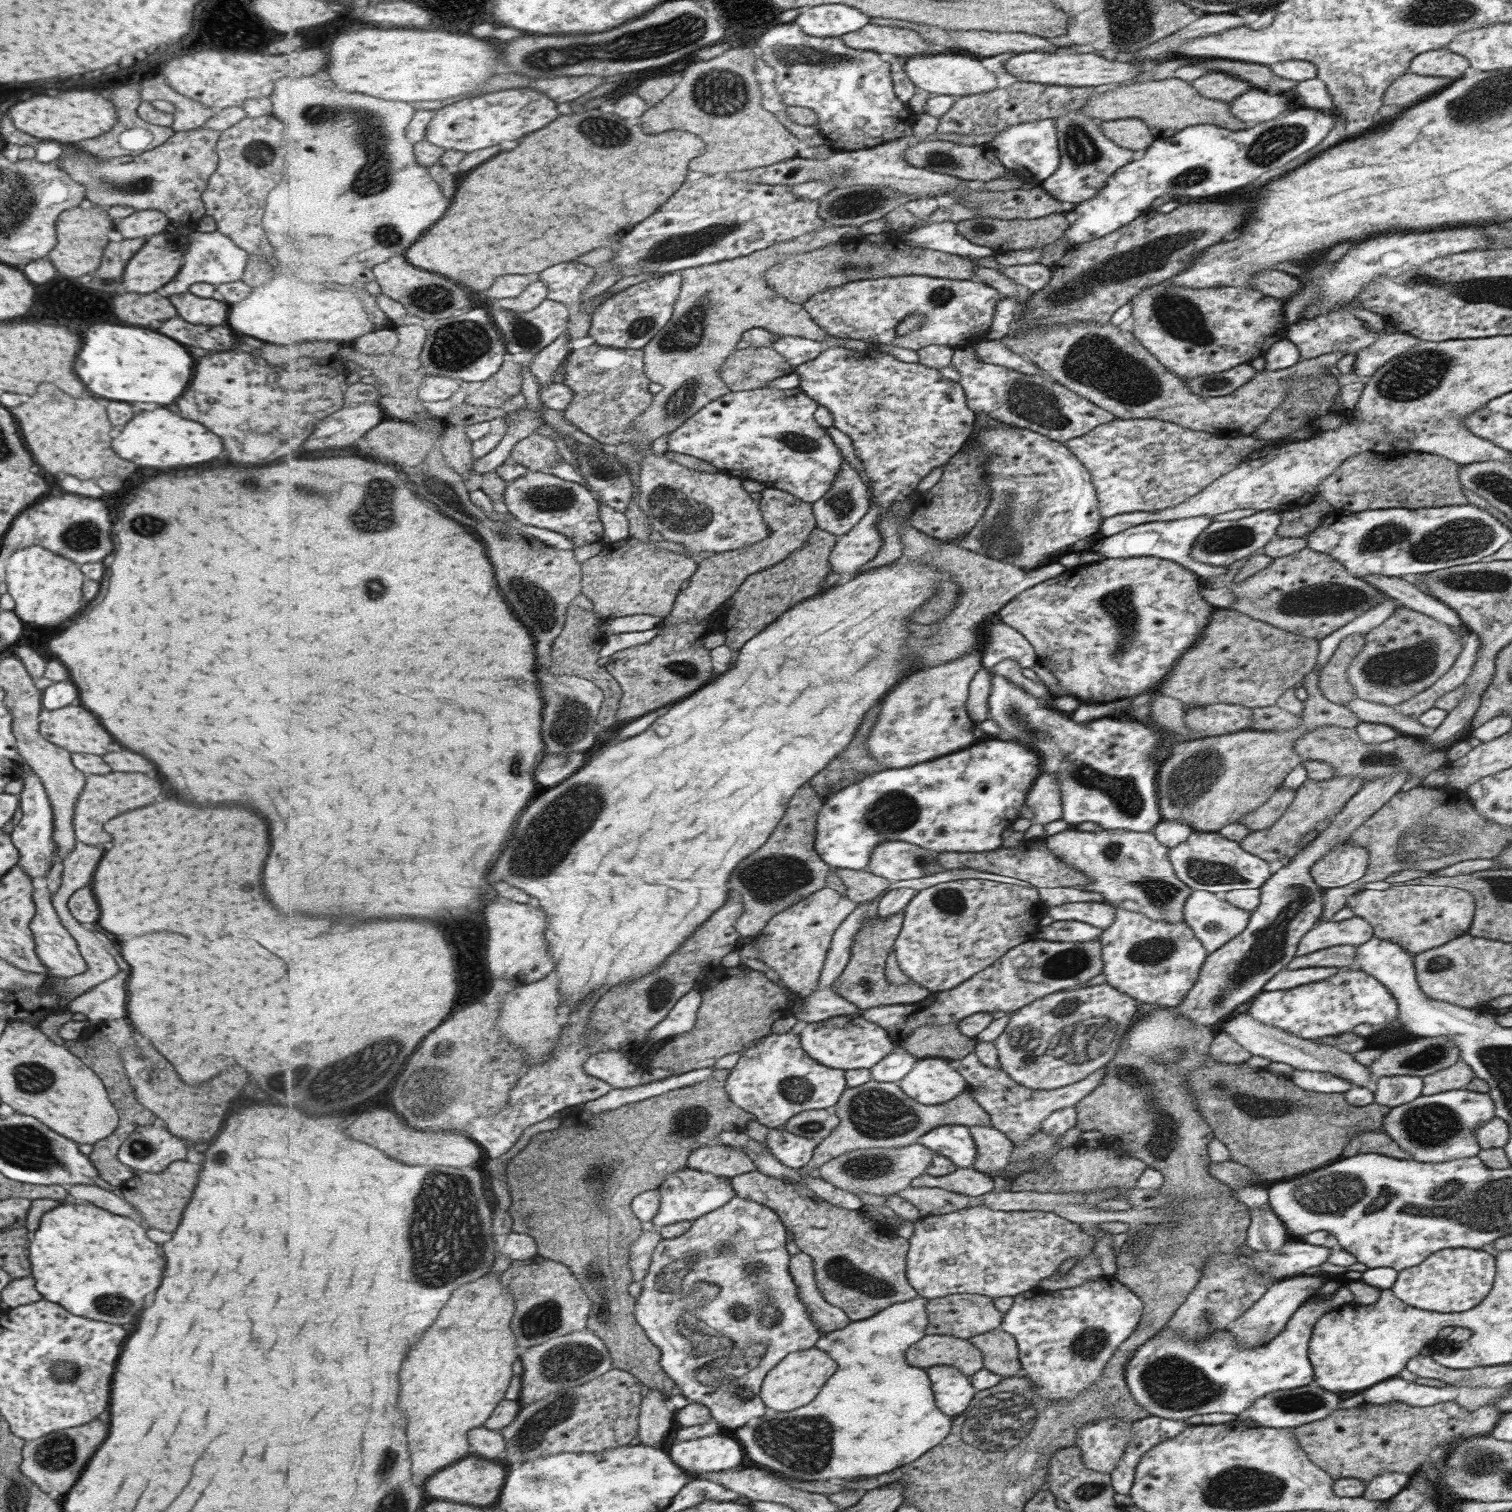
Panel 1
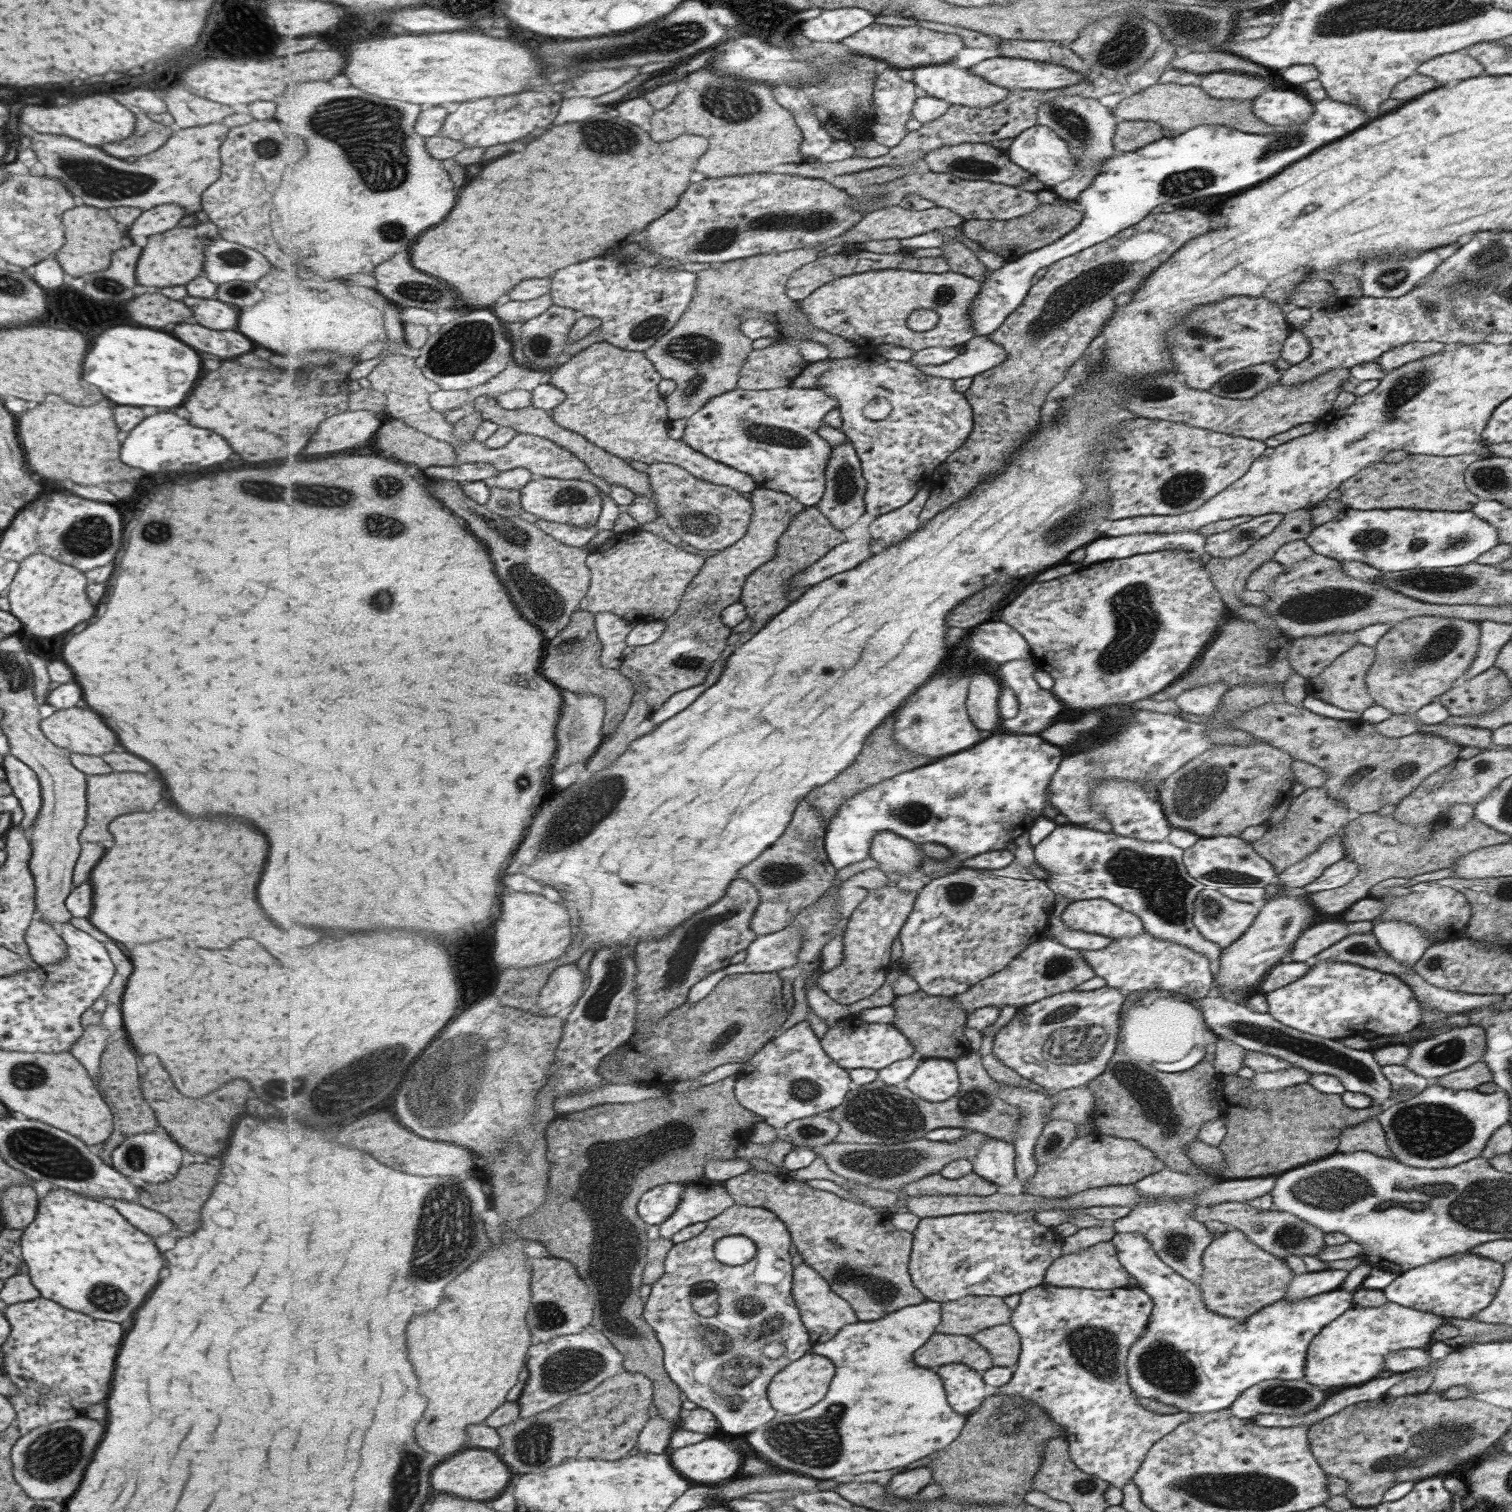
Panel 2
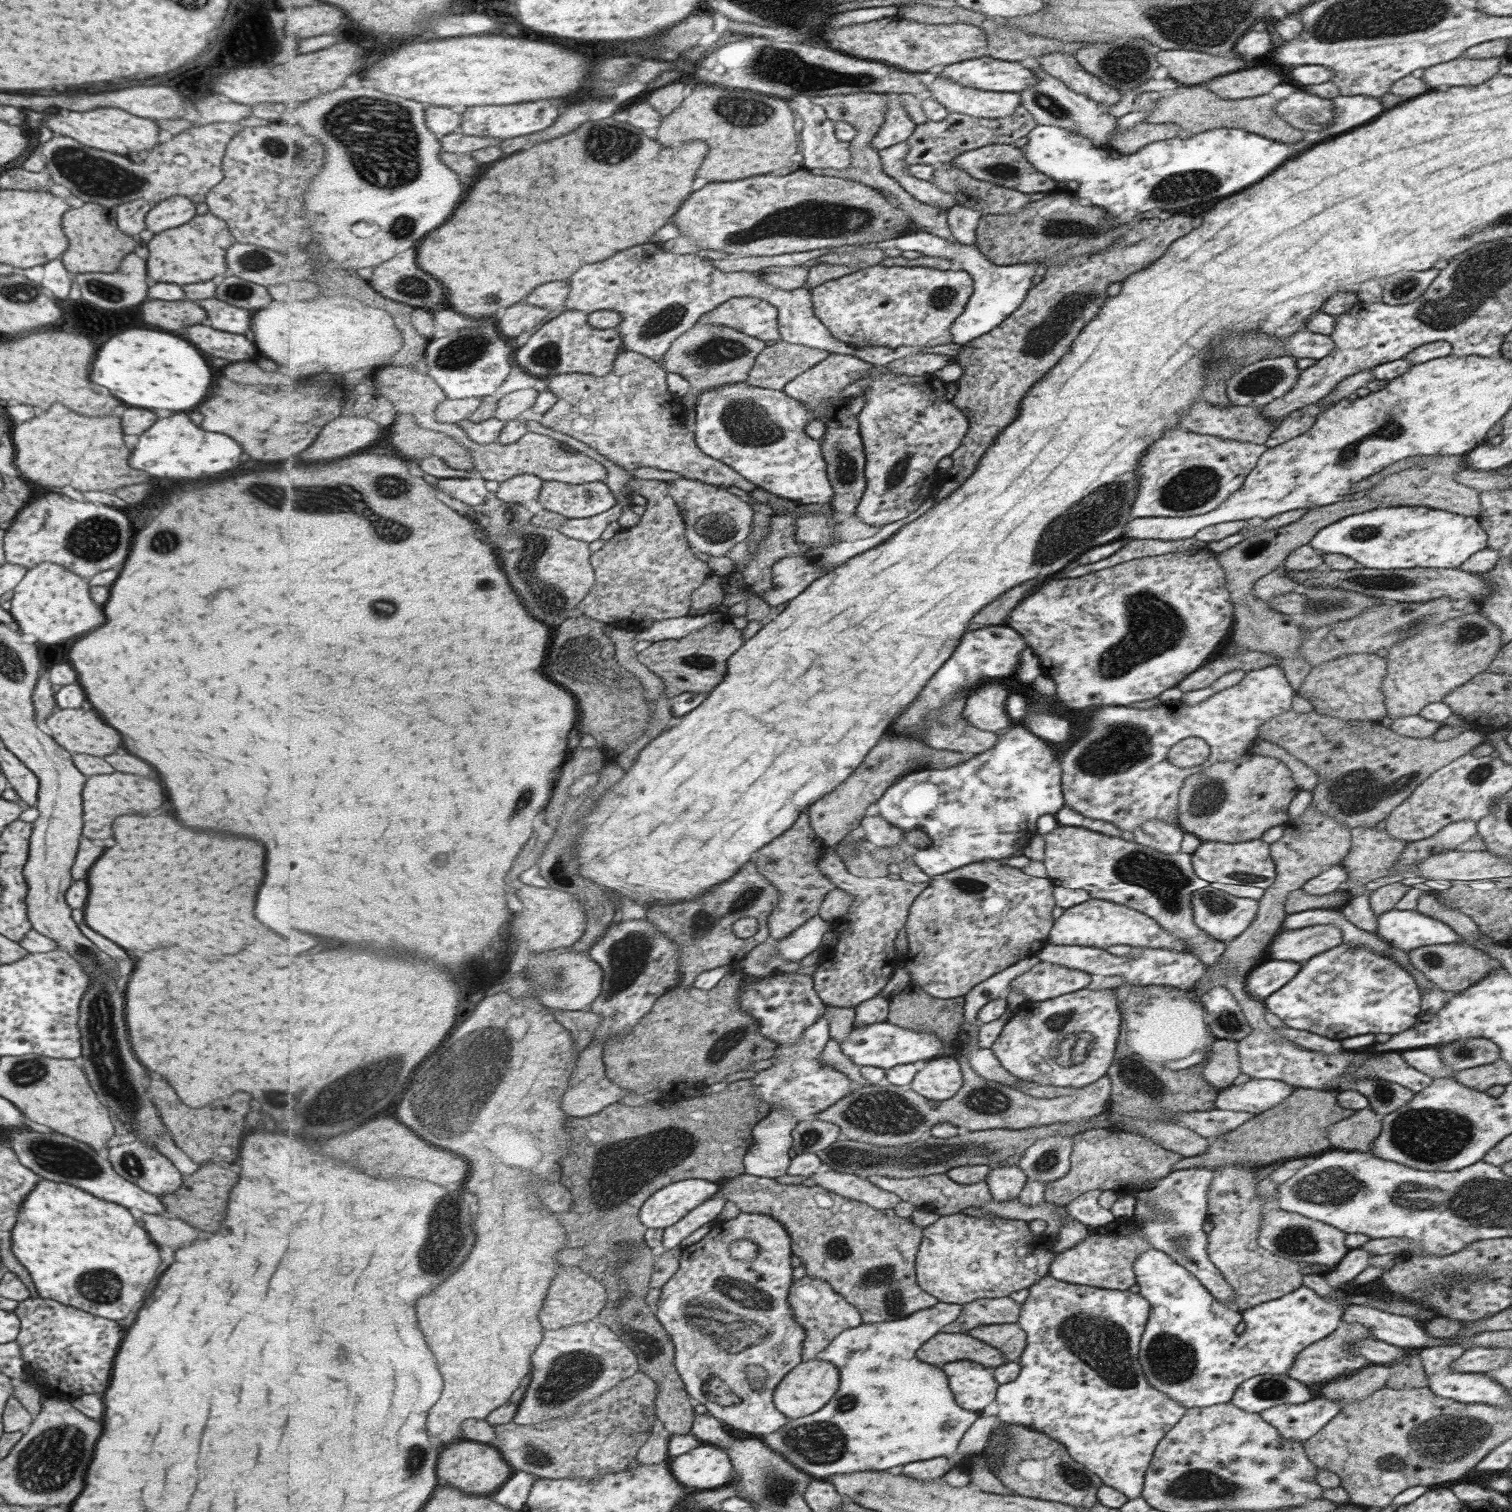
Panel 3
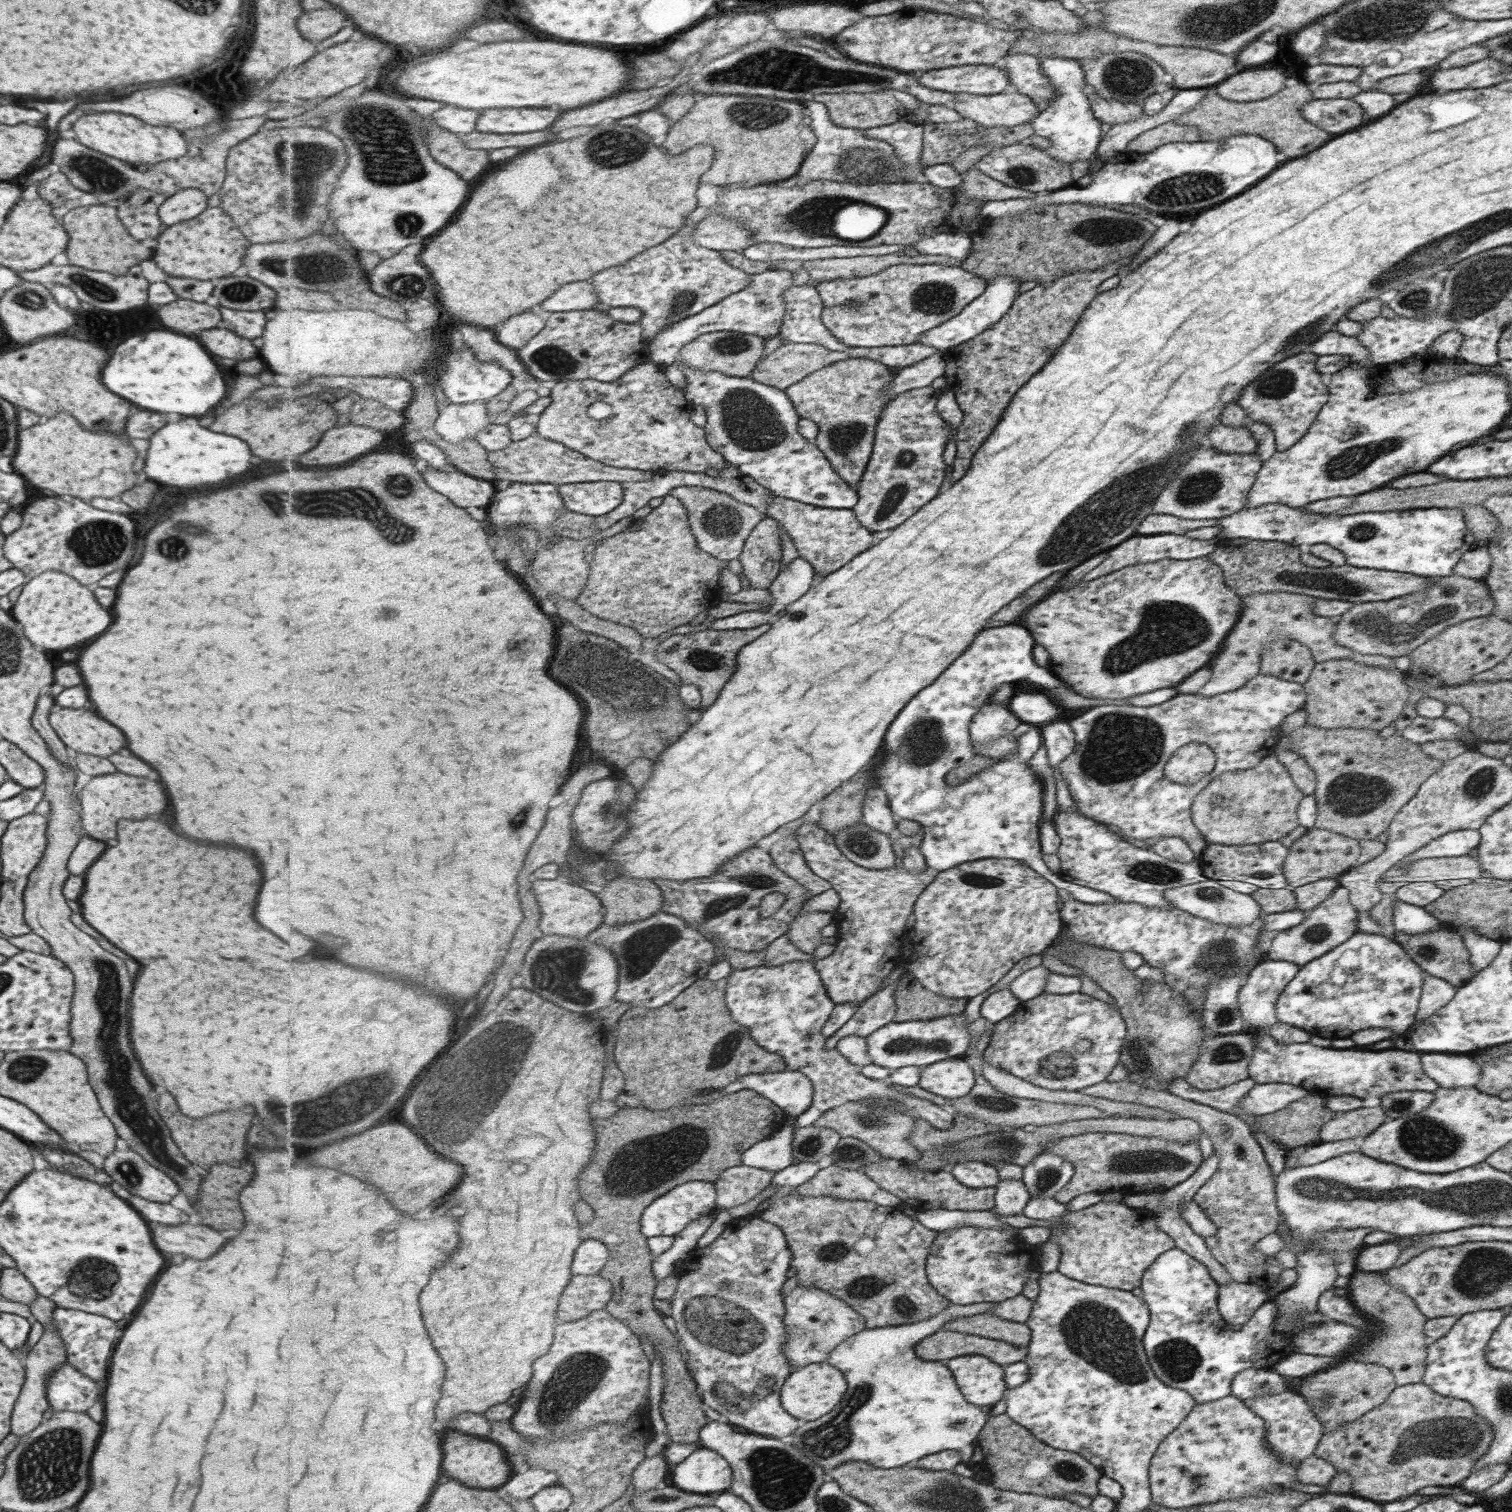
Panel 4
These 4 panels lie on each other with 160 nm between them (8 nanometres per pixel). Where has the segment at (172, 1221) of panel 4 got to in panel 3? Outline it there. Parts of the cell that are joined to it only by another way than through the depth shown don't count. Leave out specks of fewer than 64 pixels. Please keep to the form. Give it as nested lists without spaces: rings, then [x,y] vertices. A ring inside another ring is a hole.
[[[13,1129],[5,1136],[7,1137],[3,1138],[15,1153],[17,1160],[44,1180],[75,1186],[75,1188],[85,1190],[85,1192],[101,1198],[101,1200],[117,1202],[125,1208],[131,1208],[131,1211],[135,1213],[166,1214],[166,1208],[159,1201],[159,1198],[123,1180],[121,1176],[113,1172],[107,1159],[99,1157],[90,1146],[73,1140],[71,1136],[53,1131],[43,1134],[43,1132],[23,1129]]]

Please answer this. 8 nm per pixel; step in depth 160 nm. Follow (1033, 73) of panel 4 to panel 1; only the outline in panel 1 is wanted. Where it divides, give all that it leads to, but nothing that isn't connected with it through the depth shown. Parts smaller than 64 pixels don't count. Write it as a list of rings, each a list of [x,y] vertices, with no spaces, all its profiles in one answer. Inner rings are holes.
[[[1071,110],[1071,112],[1062,111],[1054,120],[1055,143],[1061,151],[1061,168],[1057,168],[1057,172],[1053,171],[1053,176],[1049,176],[1049,180],[1045,180],[1039,186],[1055,200],[1077,204],[1091,199],[1092,196],[1097,195],[1097,192],[1103,190],[1109,176],[1121,167],[1132,163],[1136,157],[1135,152],[1127,152],[1124,146],[1117,145],[1101,133],[1099,119],[1079,114],[1079,110]],[[1067,176],[1075,176],[1075,178],[1067,178]],[[1077,176],[1084,176],[1084,178],[1077,178]]]

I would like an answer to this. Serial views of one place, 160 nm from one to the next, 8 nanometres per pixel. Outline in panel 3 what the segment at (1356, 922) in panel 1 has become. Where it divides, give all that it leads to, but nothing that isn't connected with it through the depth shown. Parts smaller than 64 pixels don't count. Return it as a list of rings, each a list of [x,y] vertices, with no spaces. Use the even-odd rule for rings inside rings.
[[[1316,924],[1277,933],[1269,944],[1268,959],[1303,964],[1343,943],[1343,933],[1333,924]]]

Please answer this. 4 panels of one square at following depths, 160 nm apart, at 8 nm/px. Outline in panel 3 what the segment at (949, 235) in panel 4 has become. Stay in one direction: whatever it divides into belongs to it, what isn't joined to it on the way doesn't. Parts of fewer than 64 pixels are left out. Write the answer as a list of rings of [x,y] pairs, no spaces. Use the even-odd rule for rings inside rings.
[[[926,230],[901,238],[879,241],[878,243],[837,247],[836,253],[841,254],[842,252],[855,251],[859,247],[883,250],[885,250],[885,248],[898,248],[901,251],[915,250],[930,257],[939,256],[947,258],[958,264],[962,271],[968,272],[975,282],[975,290],[972,291],[972,296],[968,299],[967,306],[964,307],[962,314],[951,324],[950,328],[951,341],[953,344],[959,345],[977,339],[991,330],[995,330],[1001,322],[1007,319],[1008,316],[1024,302],[1025,295],[1028,294],[1028,289],[1032,287],[1031,277],[1046,270],[1045,264],[1037,262],[997,266],[980,253],[974,245],[963,245],[958,242],[950,243],[949,240],[928,233]]]

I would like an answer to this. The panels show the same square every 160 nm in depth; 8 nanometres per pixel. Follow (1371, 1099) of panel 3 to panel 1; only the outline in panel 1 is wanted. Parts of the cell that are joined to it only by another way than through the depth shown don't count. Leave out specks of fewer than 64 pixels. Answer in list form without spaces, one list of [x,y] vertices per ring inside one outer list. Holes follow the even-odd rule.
[[[1231,1013],[1223,1019],[1221,1024],[1223,1033],[1227,1033],[1239,1046],[1246,1049],[1254,1056],[1267,1058],[1268,1062],[1279,1062],[1291,1066],[1297,1070],[1307,1070],[1309,1072],[1327,1072],[1337,1076],[1355,1087],[1365,1087],[1369,1084],[1369,1070],[1367,1066],[1361,1066],[1355,1062],[1353,1053],[1343,1052],[1331,1045],[1325,1045],[1316,1039],[1304,1039],[1277,1027],[1260,1023],[1249,1013]]]

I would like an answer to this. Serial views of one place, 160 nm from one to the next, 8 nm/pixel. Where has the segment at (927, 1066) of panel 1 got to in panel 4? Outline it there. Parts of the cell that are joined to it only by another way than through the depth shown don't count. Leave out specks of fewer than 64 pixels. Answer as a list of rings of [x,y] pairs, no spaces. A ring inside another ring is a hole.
[[[962,1057],[941,1060],[923,1069],[919,1087],[945,1099],[957,1099],[971,1090],[973,1076]]]

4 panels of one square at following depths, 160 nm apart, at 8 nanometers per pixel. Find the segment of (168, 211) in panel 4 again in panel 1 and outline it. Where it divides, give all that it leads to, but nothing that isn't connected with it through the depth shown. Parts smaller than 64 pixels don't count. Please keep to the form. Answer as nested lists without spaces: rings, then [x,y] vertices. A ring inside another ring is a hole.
[[[147,209],[130,214],[115,226],[115,230],[123,238],[139,238],[163,233],[167,224],[167,217],[161,211]]]

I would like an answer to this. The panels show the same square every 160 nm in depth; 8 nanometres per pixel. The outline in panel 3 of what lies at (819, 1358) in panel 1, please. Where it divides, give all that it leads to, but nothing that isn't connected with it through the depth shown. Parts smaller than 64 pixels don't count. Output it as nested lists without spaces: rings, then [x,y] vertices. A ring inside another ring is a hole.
[[[809,1360],[796,1366],[774,1392],[774,1403],[785,1416],[791,1419],[798,1419],[819,1412],[825,1408],[833,1396],[837,1394],[841,1384],[841,1374],[835,1364],[829,1364],[827,1360]]]

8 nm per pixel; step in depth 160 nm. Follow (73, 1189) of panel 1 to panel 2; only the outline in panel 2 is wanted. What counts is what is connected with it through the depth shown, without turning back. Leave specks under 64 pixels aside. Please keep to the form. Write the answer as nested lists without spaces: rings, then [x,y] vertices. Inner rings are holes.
[[[103,1200],[105,1204],[113,1206],[123,1218],[127,1218],[137,1230],[149,1234],[149,1236],[161,1236],[161,1234],[173,1234],[174,1224],[162,1214],[149,1210],[141,1204],[127,1200]]]

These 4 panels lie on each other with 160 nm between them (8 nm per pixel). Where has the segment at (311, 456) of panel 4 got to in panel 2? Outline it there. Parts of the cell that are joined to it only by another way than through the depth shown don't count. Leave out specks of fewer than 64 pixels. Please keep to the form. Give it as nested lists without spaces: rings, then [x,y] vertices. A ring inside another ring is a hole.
[[[365,408],[332,416],[325,424],[321,424],[317,436],[313,436],[309,442],[307,454],[329,454],[363,446],[367,440],[376,436],[385,421],[386,418]]]

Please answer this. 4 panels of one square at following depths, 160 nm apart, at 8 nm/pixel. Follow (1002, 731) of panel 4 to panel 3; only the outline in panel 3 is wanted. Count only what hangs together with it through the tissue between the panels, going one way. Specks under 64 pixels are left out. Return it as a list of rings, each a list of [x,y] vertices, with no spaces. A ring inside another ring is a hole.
[[[980,685],[965,698],[964,719],[973,727],[997,732],[1014,724],[1007,714],[1010,693],[999,685]]]

